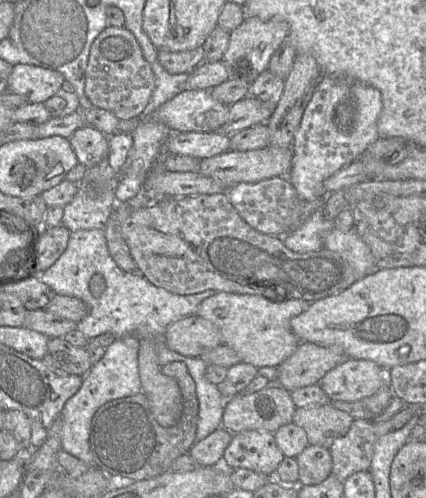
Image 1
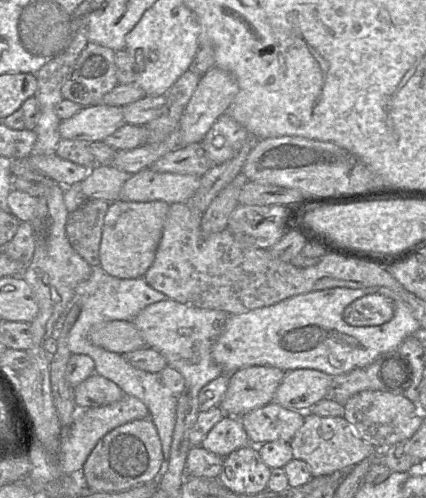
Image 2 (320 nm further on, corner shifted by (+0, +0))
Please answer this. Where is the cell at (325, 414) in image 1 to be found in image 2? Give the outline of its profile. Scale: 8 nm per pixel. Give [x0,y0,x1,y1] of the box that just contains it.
[290,412,375,477]

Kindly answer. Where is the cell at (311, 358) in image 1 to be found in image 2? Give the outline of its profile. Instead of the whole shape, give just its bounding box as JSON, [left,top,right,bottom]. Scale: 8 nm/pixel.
[219,366,285,415]

